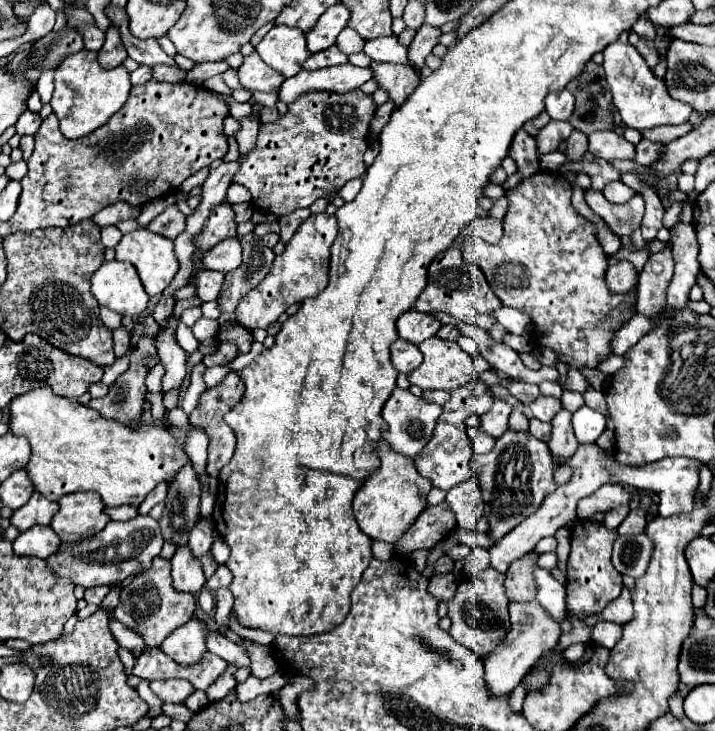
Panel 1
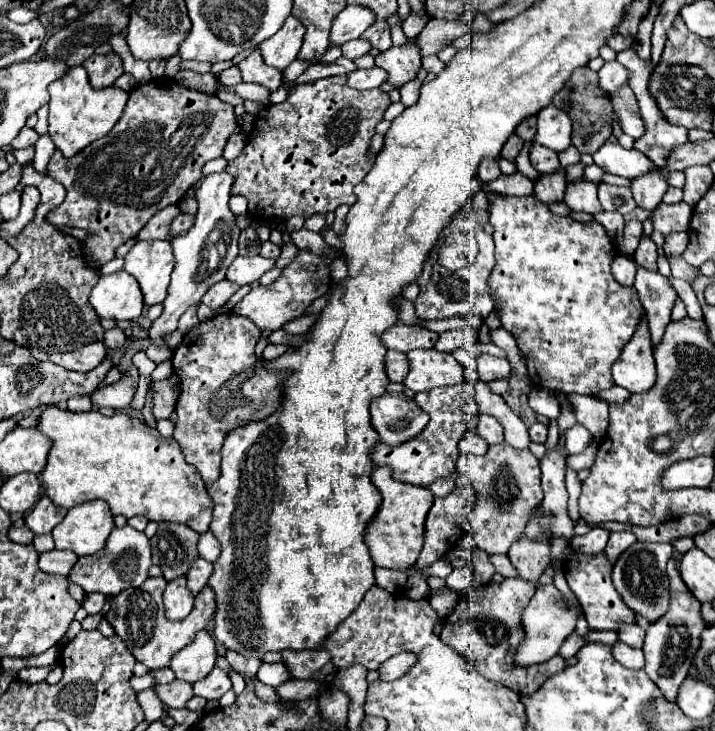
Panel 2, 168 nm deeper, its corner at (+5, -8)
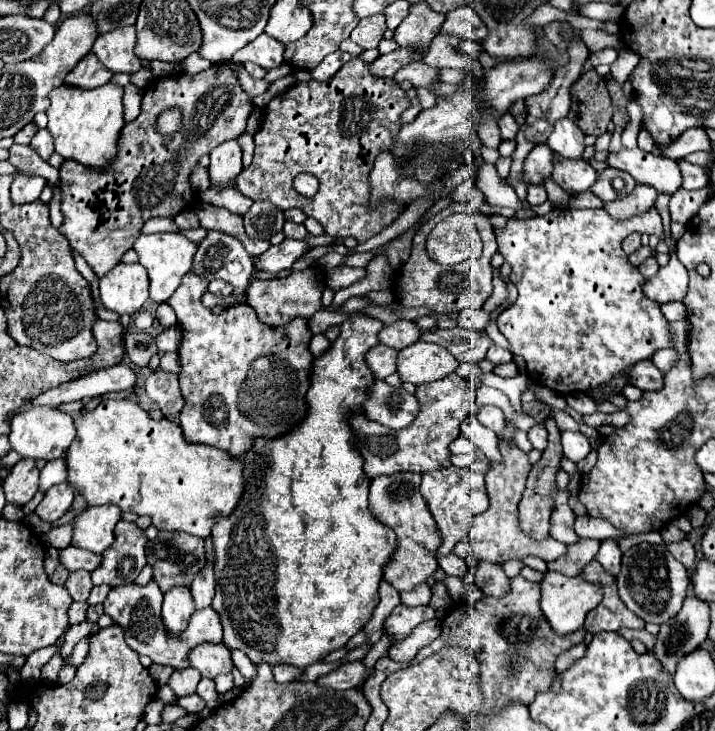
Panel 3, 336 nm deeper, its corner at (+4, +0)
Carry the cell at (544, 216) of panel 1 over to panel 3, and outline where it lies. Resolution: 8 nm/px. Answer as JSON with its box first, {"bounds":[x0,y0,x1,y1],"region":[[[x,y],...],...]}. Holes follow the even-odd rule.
{"bounds":[495,206,673,396],"region":[[[557,206],[547,216],[527,220],[509,218],[507,226],[495,232],[499,252],[513,268],[509,280],[519,290],[519,298],[497,318],[497,324],[501,334],[509,340],[511,352],[527,362],[531,380],[563,396],[567,396],[567,392],[585,392],[609,382],[613,374],[633,362],[651,358],[657,350],[673,346],[667,318],[663,318],[657,302],[645,298],[641,290],[645,278],[629,264],[621,250],[621,242],[631,232],[655,234],[661,241],[665,240],[661,216],[655,208],[627,222],[617,222],[605,210],[573,210]]]}

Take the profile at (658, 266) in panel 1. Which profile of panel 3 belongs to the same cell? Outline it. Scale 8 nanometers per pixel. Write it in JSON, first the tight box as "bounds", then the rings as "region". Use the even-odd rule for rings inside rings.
{"bounds":[631,360,663,392],"region":[[[641,360],[641,362],[633,364],[631,384],[641,388],[643,392],[661,390],[661,386],[663,386],[663,372],[657,370],[657,366],[651,360]]]}

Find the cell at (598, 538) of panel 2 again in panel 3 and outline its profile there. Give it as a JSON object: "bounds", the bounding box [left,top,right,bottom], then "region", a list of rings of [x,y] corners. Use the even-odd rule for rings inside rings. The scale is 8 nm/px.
{"bounds":[547,540,601,576],"region":[[[579,540],[575,542],[573,546],[567,548],[567,552],[553,560],[553,562],[547,562],[547,568],[549,572],[561,572],[565,576],[577,576],[597,554],[601,542],[597,540]]]}

